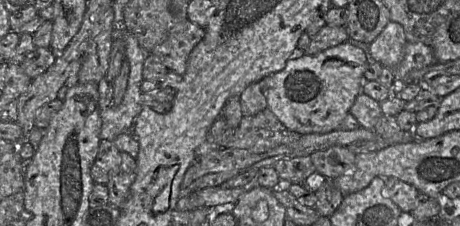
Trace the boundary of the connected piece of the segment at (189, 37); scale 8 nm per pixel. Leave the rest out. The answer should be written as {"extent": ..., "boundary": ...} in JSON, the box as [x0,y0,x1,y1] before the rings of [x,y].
{"extent":[151,20,204,76],"boundary":[[[185,20],[175,25],[167,38],[153,48],[151,54],[157,57],[170,71],[183,76],[191,51],[204,36],[204,28]]]}

